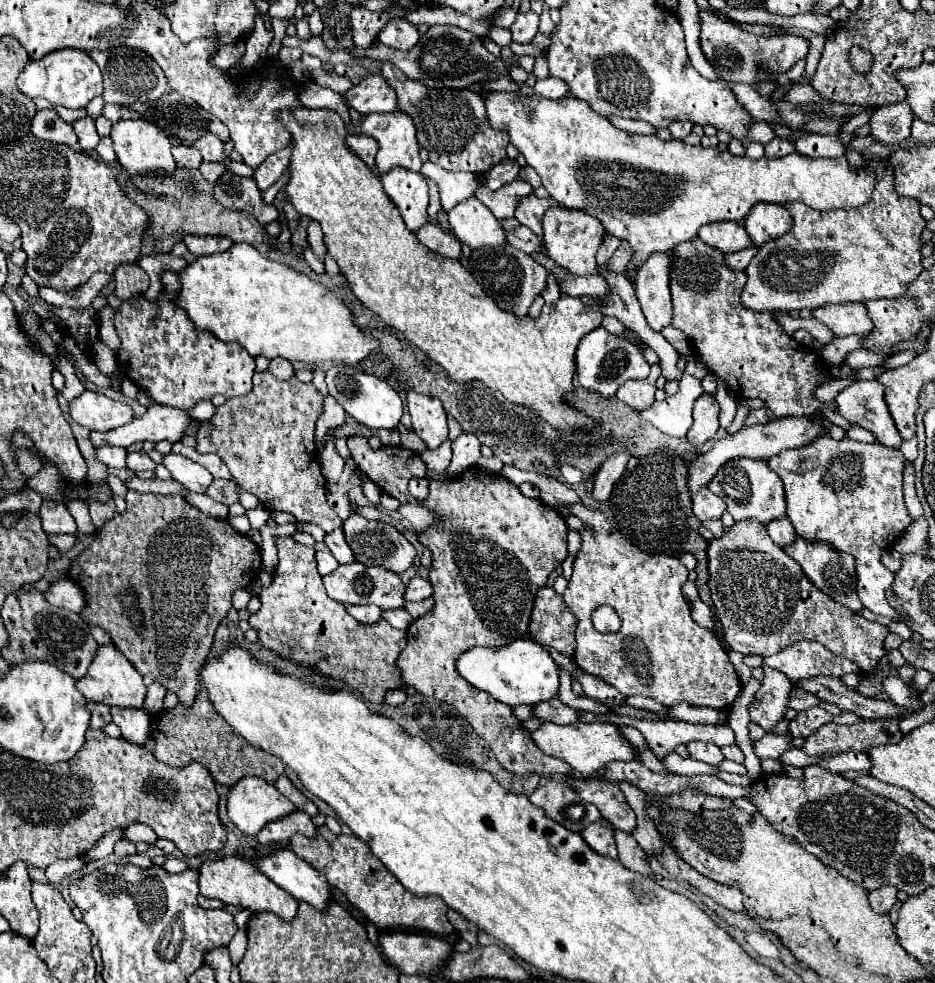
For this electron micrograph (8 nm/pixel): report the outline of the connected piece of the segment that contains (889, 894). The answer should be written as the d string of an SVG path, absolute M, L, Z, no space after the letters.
M880 887L880 891L872 891L868 893L868 899L870 899L870 905L876 913L884 913L888 915L892 905L898 901L896 899L896 887Z

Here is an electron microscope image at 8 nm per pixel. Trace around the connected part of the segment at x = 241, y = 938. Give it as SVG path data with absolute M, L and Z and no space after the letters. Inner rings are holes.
M238 929L238 931L234 933L228 949L230 949L230 955L232 955L232 963L238 965L240 959L242 959L242 955L246 953L246 931L240 931L240 929Z

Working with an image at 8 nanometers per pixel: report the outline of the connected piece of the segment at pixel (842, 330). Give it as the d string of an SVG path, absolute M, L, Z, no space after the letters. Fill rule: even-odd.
M862 303L828 305L812 311L814 319L824 323L834 335L866 335L872 329L872 321Z

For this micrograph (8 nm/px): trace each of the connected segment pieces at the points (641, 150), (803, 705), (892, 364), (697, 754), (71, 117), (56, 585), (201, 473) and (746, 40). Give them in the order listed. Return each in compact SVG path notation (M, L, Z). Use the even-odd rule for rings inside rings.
M492 91L484 99L488 123L510 135L510 143L524 155L526 163L540 175L544 189L566 209L586 211L588 215L596 217L610 235L618 239L626 239L634 247L634 259L630 265L630 281L636 275L636 267L652 251L672 249L692 237L698 235L698 229L708 223L716 221L744 221L750 209L764 201L764 203L788 203L788 201L802 201L812 209L852 209L864 205L874 187L874 175L862 167L852 171L846 157L836 159L812 159L800 153L790 153L778 159L750 159L738 157L728 151L718 151L712 147L702 145L686 145L684 141L670 139L662 141L656 135L632 135L626 131L616 129L606 117L598 115L576 97L562 97L562 99L546 99L542 95L520 95L520 93L504 93ZM600 169L610 169L612 175L598 175Z
M792 689L792 695L790 695L790 709L794 709L794 711L806 711L806 709L810 709L810 707L816 707L816 705L820 705L822 701L816 697L816 695L812 695L812 693L808 693L808 691L802 691L802 689Z
M907 350L905 353L895 354L890 356L880 367L885 371L895 369L908 364L916 355L917 353L914 350Z
M692 741L686 745L688 747L688 753L692 759L696 761L702 761L702 763L708 763L712 767L720 765L724 761L724 755L720 751L720 747L712 745L712 743L702 743L702 741Z
M54 107L54 111L66 121L66 123L74 123L78 117L84 117L86 115L86 109L80 109L80 113L78 113L78 109L76 111L72 111L72 109L64 109L64 107Z
M54 581L44 595L48 597L48 603L52 603L54 607L64 607L74 613L80 613L86 605L82 587L72 581Z
M176 453L164 455L164 465L172 473L172 479L184 483L194 493L204 493L206 487L214 479L208 469L204 469L202 465L190 461L190 459L182 457L182 455L176 455Z
M700 11L702 19L702 49L714 71L730 83L758 85L774 81L774 73L788 71L796 61L804 59L808 53L808 41L798 35L754 35L736 25L720 21L712 13Z

